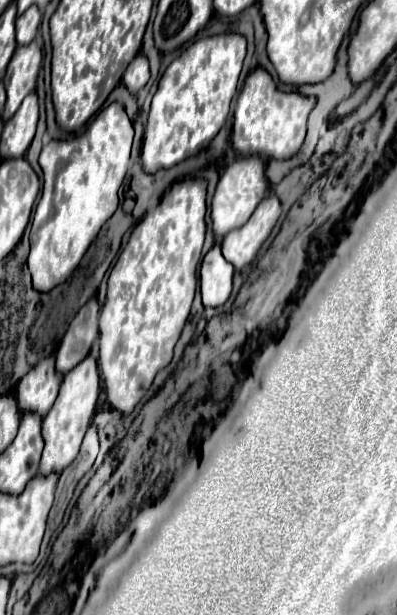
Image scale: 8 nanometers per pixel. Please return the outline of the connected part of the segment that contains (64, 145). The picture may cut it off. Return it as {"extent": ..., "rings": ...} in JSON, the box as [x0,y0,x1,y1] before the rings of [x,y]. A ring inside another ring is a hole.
{"extent":[29,103,133,293],"rings":[[[111,103],[101,109],[99,115],[89,123],[87,131],[71,141],[51,141],[43,147],[39,165],[43,169],[43,191],[35,209],[33,225],[31,225],[31,253],[29,253],[29,271],[33,277],[33,289],[39,293],[47,293],[53,287],[65,283],[73,271],[79,267],[85,251],[99,235],[105,221],[115,213],[119,205],[119,187],[123,185],[129,155],[133,143],[133,125],[127,117],[121,103]]]}

